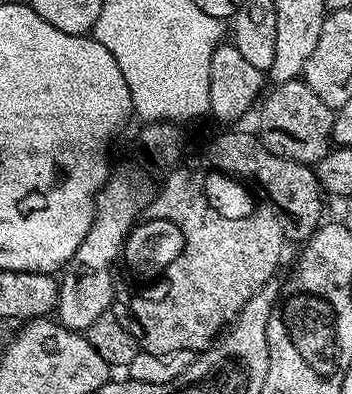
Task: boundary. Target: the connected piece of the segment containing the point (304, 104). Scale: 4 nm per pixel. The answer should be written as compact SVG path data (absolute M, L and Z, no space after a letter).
M296 78L284 84L275 84L272 92L266 93L262 101L263 109L259 112L259 141L273 154L281 158L289 158L293 162L314 165L325 154L331 151L333 141L331 131L335 121L335 112L302 79Z

